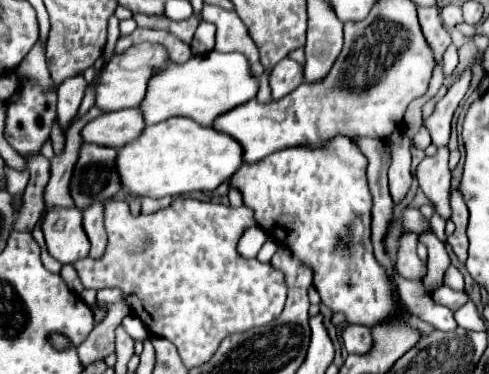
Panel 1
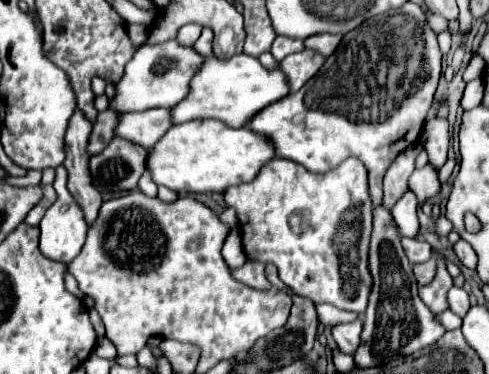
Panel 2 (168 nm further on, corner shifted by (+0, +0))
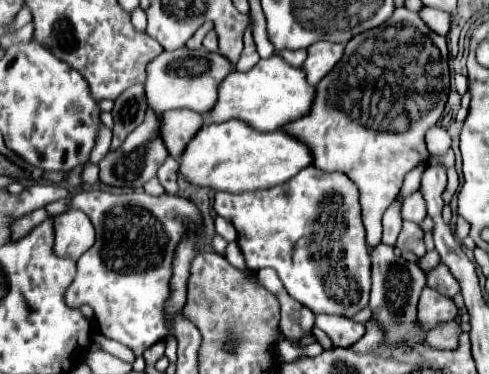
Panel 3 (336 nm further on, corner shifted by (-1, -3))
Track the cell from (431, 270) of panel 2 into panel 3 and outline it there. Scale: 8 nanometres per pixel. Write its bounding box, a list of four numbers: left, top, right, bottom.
[427,263,459,297]

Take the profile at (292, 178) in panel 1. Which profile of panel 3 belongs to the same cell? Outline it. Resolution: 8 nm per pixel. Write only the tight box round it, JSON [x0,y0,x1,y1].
[213,167,371,317]

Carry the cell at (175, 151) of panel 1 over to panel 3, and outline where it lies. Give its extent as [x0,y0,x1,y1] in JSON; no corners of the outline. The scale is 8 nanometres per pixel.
[179,119,311,193]

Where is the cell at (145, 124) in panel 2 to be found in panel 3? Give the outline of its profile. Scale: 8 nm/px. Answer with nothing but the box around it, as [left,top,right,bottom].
[159,109,203,159]

